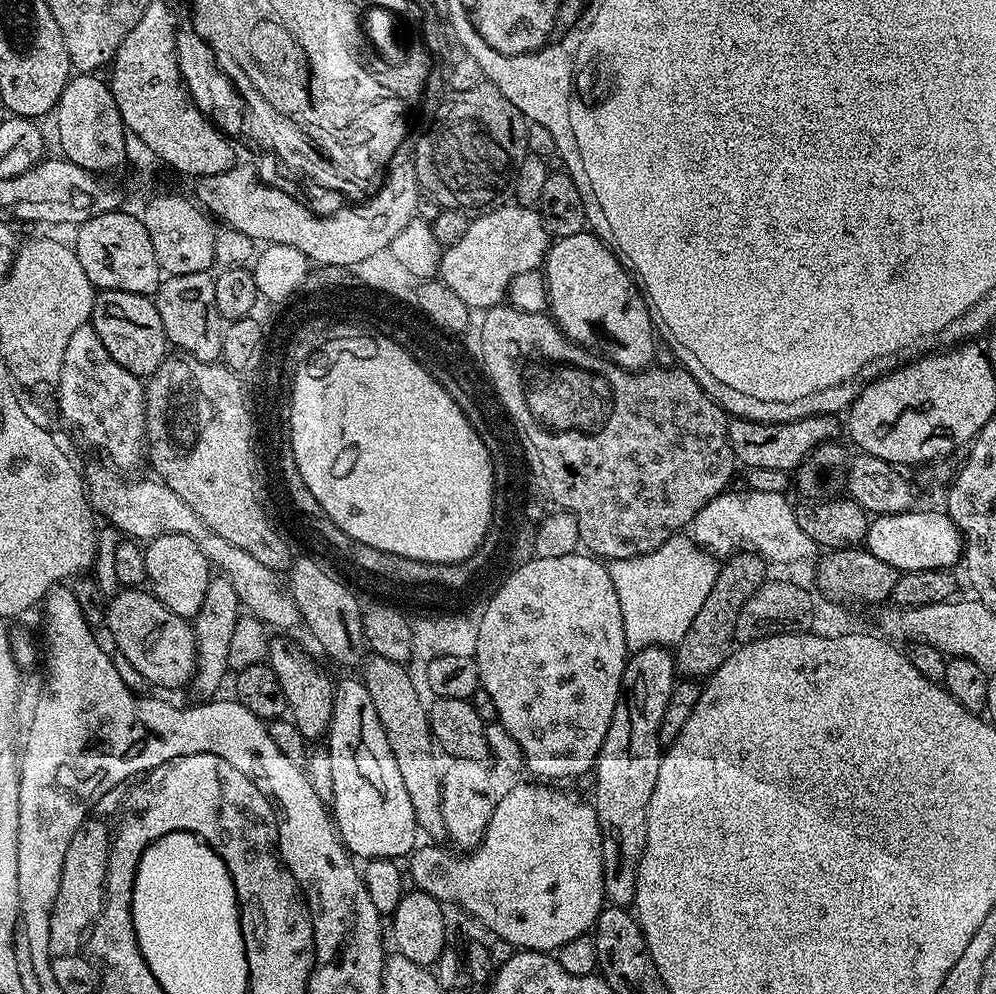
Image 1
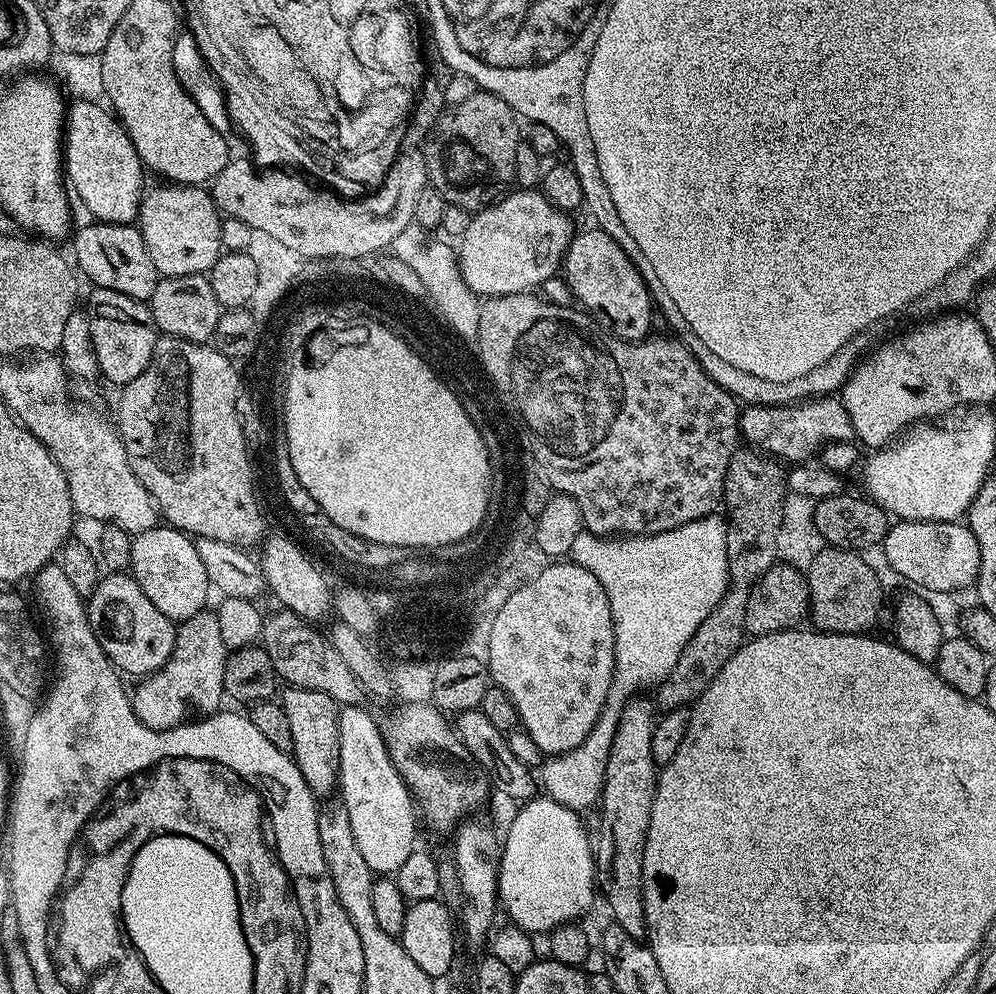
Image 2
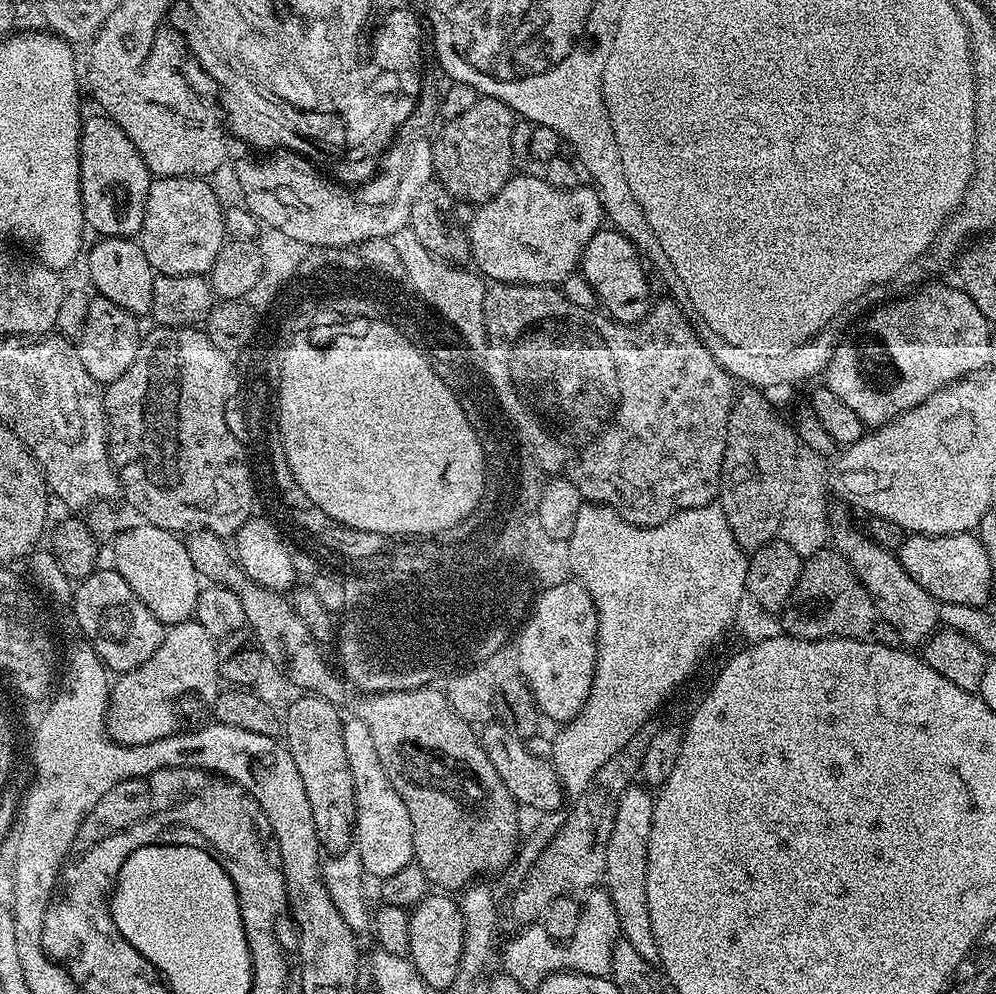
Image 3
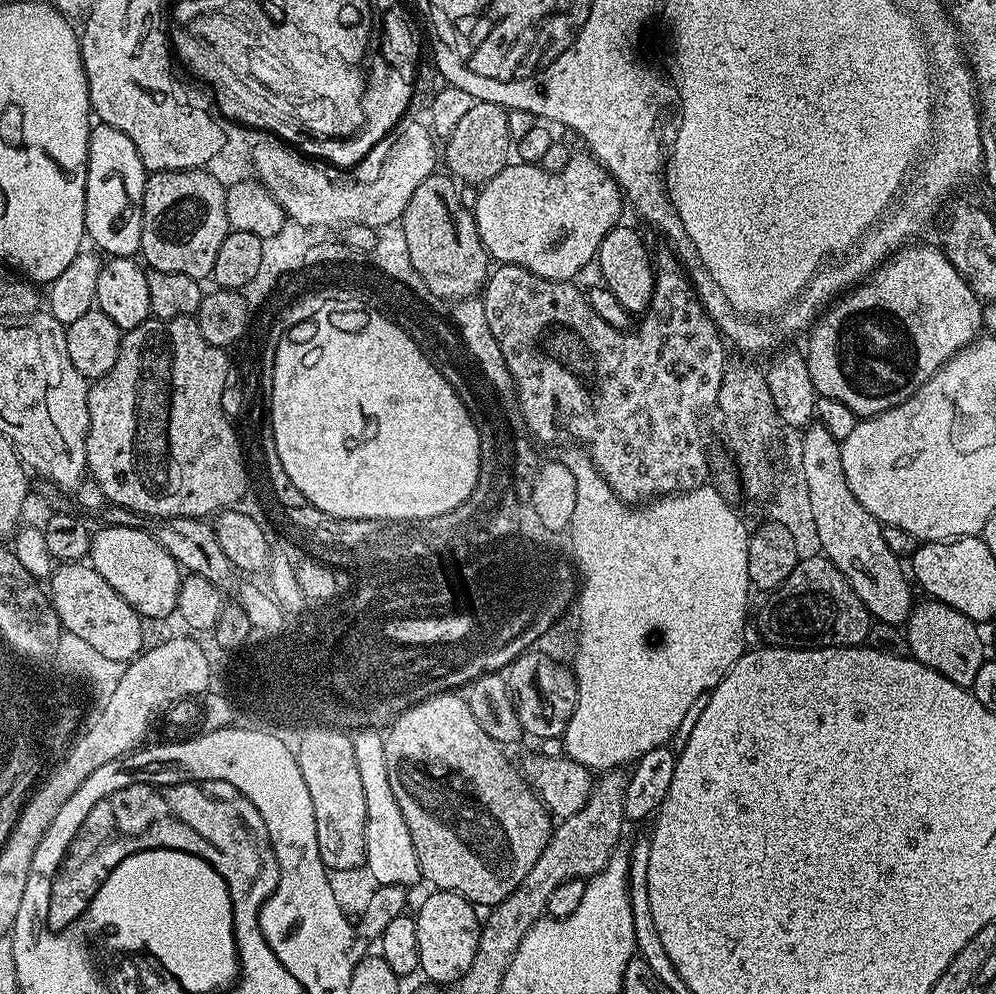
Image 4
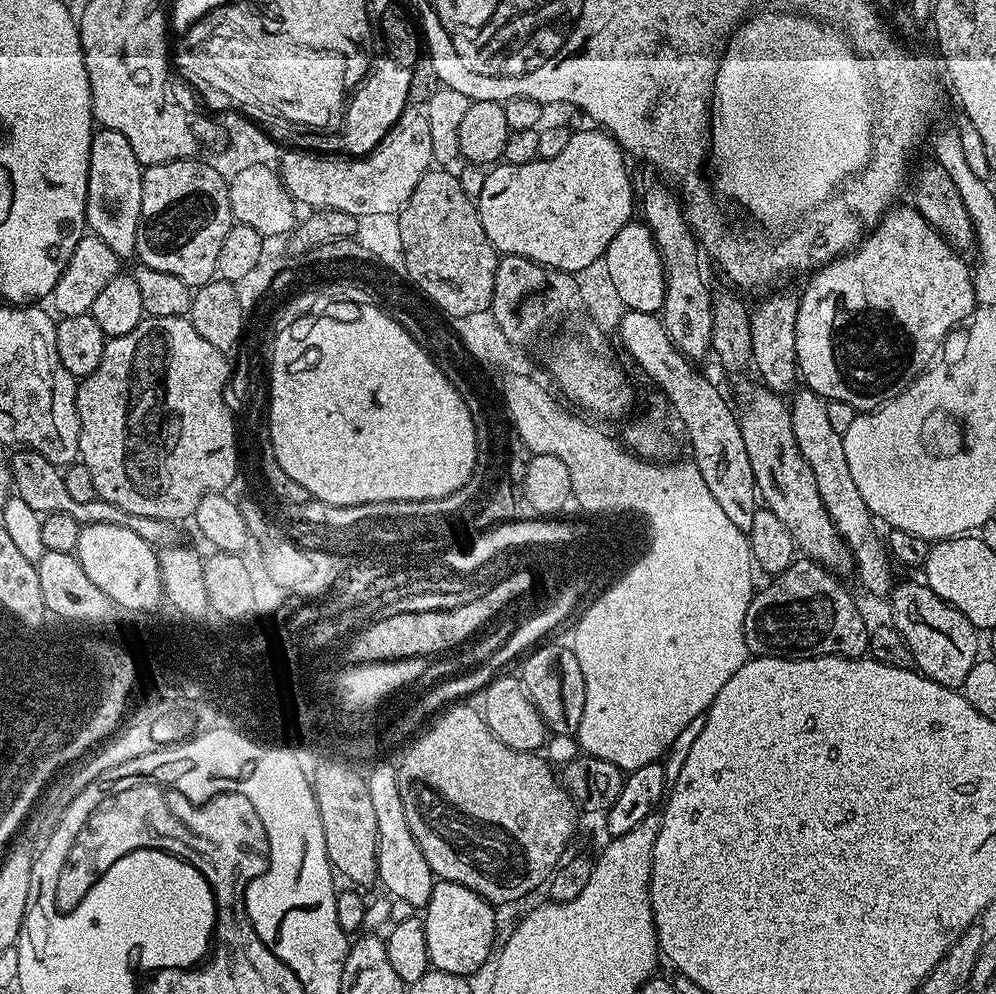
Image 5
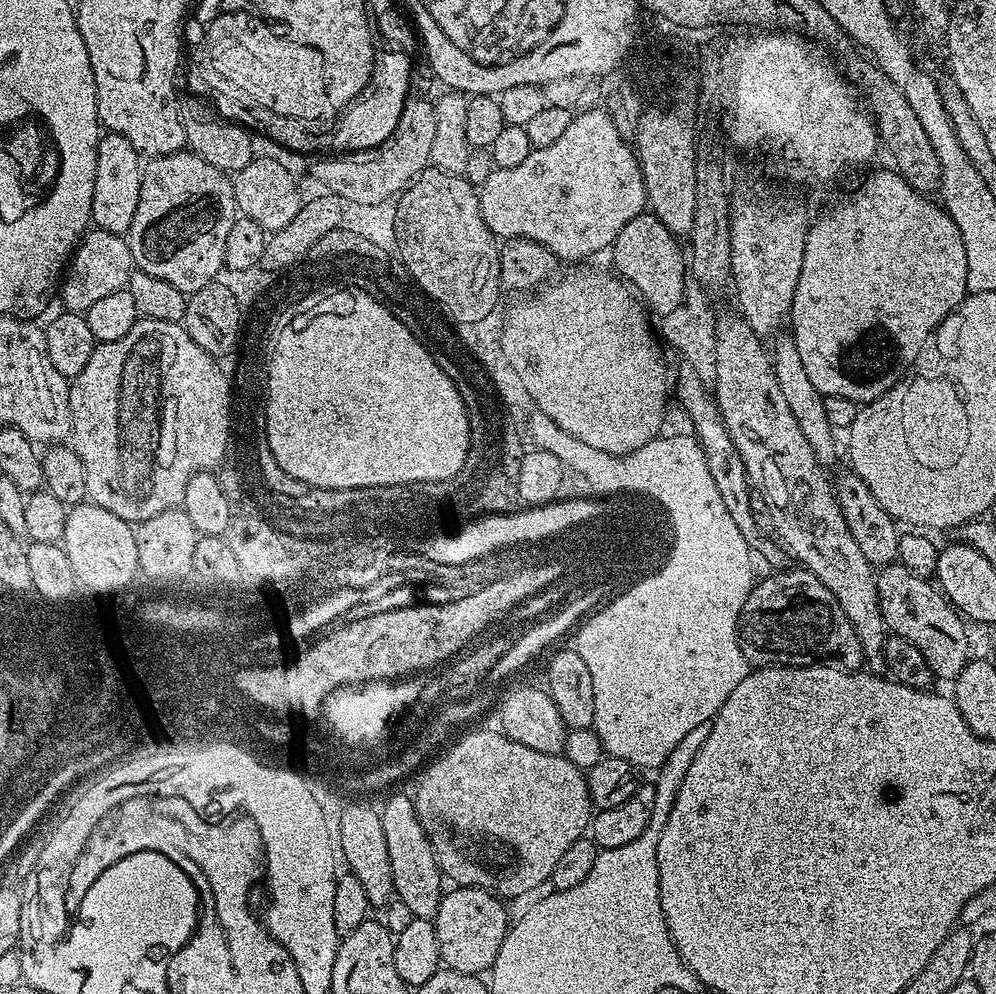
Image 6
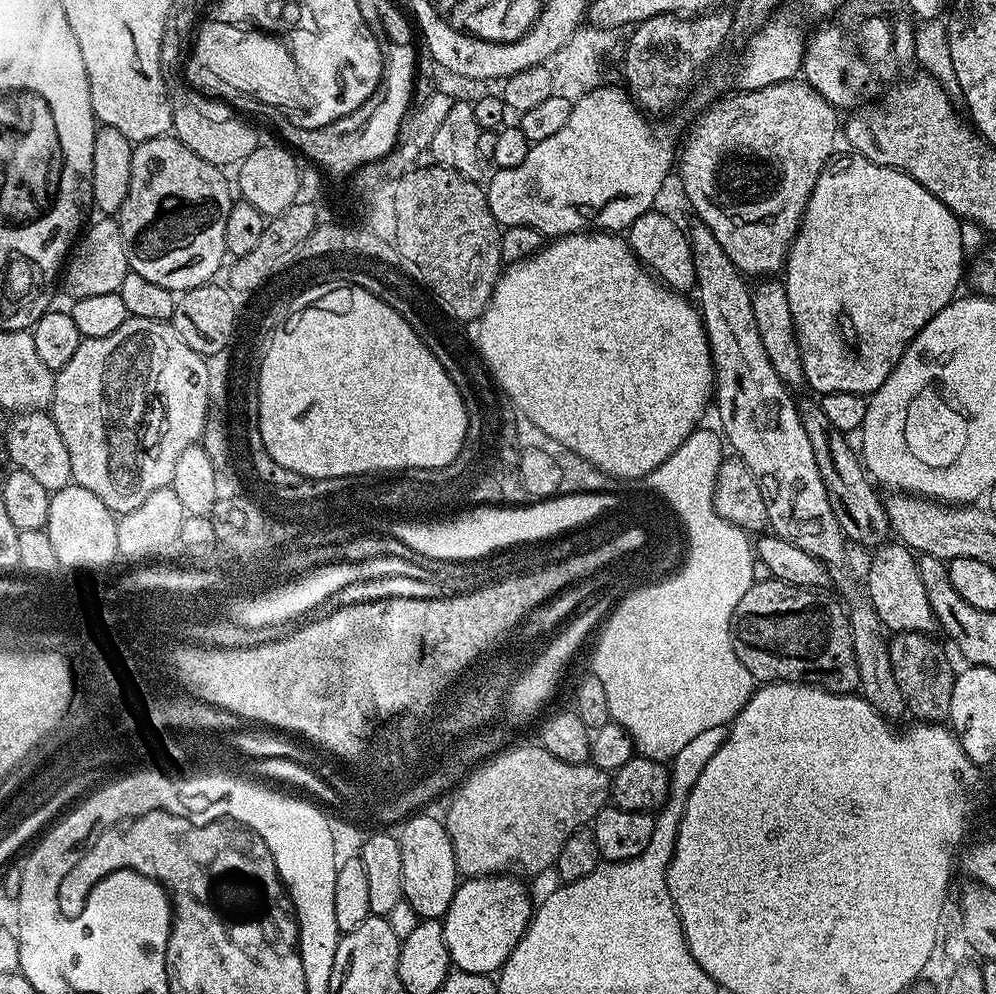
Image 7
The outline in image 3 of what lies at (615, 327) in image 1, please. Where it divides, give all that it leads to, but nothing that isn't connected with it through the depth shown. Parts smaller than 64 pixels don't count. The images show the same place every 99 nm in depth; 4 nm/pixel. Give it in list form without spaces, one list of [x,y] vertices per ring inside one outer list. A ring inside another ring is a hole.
[[[604,226],[590,238],[584,256],[581,258],[579,271],[590,282],[597,301],[604,304],[603,311],[611,319],[620,324],[636,324],[648,312],[648,276],[644,273],[645,261],[642,259],[637,247],[631,238],[622,232],[617,232],[615,227]]]

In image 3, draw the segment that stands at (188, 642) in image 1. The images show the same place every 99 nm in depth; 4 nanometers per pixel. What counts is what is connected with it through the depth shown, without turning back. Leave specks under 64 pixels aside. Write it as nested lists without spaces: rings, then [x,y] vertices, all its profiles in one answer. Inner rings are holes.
[[[97,567],[75,585],[70,607],[76,615],[77,626],[84,631],[83,639],[99,654],[105,668],[123,674],[142,666],[142,662],[162,646],[166,628],[154,614],[150,614],[146,602],[130,590],[126,578],[122,578],[115,567],[107,567]]]

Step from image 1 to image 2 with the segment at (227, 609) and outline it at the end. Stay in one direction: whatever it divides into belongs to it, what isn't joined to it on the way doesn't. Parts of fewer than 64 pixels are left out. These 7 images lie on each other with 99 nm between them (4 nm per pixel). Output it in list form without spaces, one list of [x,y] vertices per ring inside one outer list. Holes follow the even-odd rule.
[[[205,610],[194,614],[177,627],[174,650],[170,654],[170,658],[159,670],[143,679],[147,684],[154,684],[154,679],[156,679],[162,680],[164,686],[166,686],[166,682],[170,682],[170,686],[182,688],[180,694],[172,694],[168,698],[178,698],[178,700],[182,698],[184,704],[188,704],[188,700],[192,700],[192,704],[200,704],[200,708],[212,709],[212,704],[220,708],[226,700],[224,675],[226,674],[228,654],[229,650],[222,642],[222,629],[218,626],[215,611]]]

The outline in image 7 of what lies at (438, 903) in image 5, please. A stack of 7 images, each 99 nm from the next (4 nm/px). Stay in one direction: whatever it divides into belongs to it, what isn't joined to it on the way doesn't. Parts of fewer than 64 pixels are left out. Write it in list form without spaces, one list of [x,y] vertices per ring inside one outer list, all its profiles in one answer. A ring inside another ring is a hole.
[[[493,874],[473,876],[457,883],[456,893],[442,923],[448,953],[459,971],[487,976],[499,973],[503,968],[506,958],[510,958],[514,946],[518,946],[532,921],[534,900],[532,904],[523,882],[512,874]]]

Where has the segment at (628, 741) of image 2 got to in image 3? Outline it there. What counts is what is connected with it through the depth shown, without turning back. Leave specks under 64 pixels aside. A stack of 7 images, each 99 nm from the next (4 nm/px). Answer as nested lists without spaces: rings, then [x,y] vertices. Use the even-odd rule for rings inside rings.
[[[628,787],[618,802],[618,812],[614,817],[614,828],[606,847],[606,866],[603,876],[603,887],[614,906],[614,914],[618,914],[618,926],[622,939],[630,942],[646,962],[659,965],[658,942],[654,938],[654,925],[650,922],[650,902],[646,902],[646,870],[648,869],[648,847],[650,846],[650,830],[654,818],[654,796],[647,787]]]

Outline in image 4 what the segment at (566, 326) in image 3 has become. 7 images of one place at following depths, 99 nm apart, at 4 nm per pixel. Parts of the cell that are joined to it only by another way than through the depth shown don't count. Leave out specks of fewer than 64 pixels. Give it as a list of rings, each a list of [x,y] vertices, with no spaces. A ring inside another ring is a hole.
[[[664,246],[660,253],[655,253],[654,271],[656,281],[652,291],[652,301],[648,311],[643,313],[641,320],[644,321],[636,329],[633,327],[631,330],[615,328],[610,326],[610,322],[602,322],[602,318],[598,318],[598,314],[594,314],[594,310],[588,304],[587,295],[583,291],[579,292],[572,280],[542,278],[522,266],[502,263],[497,263],[489,271],[488,279],[485,280],[485,290],[488,294],[484,316],[489,328],[496,332],[502,326],[508,328],[510,324],[514,324],[514,334],[520,334],[516,340],[522,340],[520,346],[524,348],[524,352],[526,352],[526,340],[528,340],[528,346],[532,352],[532,376],[524,378],[532,384],[524,386],[524,388],[528,388],[528,392],[524,390],[522,400],[524,400],[524,411],[527,412],[529,423],[532,424],[532,428],[536,429],[535,439],[544,444],[572,445],[583,448],[591,456],[592,465],[595,466],[597,472],[616,491],[616,495],[625,502],[644,502],[649,498],[663,497],[665,494],[686,492],[690,488],[697,487],[709,475],[710,463],[708,464],[708,452],[704,449],[704,432],[700,429],[700,419],[703,418],[704,411],[708,407],[713,407],[726,367],[726,359],[724,360],[726,344],[722,339],[721,330],[716,326],[704,308],[703,302],[696,295],[684,265],[681,264],[671,247]]]

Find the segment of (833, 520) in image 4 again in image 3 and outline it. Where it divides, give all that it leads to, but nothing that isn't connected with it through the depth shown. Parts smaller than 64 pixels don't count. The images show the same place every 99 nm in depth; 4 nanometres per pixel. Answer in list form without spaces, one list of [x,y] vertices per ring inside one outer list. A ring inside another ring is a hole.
[[[833,523],[830,528],[830,544],[835,552],[850,565],[852,573],[856,575],[856,578],[862,582],[862,586],[870,594],[870,598],[876,607],[877,617],[894,626],[905,645],[923,645],[928,637],[937,631],[940,624],[940,604],[930,593],[922,590],[922,586],[918,586],[918,582],[914,582],[914,578],[910,578],[910,574],[906,574],[906,570],[900,565],[900,557],[895,551],[878,546],[878,542],[874,542],[867,531],[860,529],[859,532],[852,524]]]

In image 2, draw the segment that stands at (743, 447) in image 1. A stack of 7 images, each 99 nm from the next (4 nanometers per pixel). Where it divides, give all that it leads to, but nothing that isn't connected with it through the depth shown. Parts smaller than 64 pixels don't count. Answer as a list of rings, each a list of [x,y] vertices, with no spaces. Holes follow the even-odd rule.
[[[821,395],[811,399],[803,399],[797,403],[789,404],[748,404],[741,407],[740,410],[740,434],[745,445],[751,446],[756,452],[767,457],[773,457],[780,462],[787,462],[789,465],[795,466],[801,462],[808,462],[819,453],[825,444],[848,444],[856,440],[856,431],[854,430],[854,422],[850,422],[850,414],[846,414],[846,406],[835,395]]]

